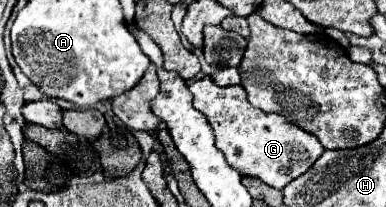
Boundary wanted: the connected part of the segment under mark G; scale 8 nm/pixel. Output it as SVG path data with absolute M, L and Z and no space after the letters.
M205 76L191 82L189 88L193 92L193 106L207 116L215 130L215 146L225 154L225 160L245 176L255 176L283 190L289 182L305 174L325 152L313 134L289 124L283 116L267 114L251 106L241 86L219 86L211 76Z

